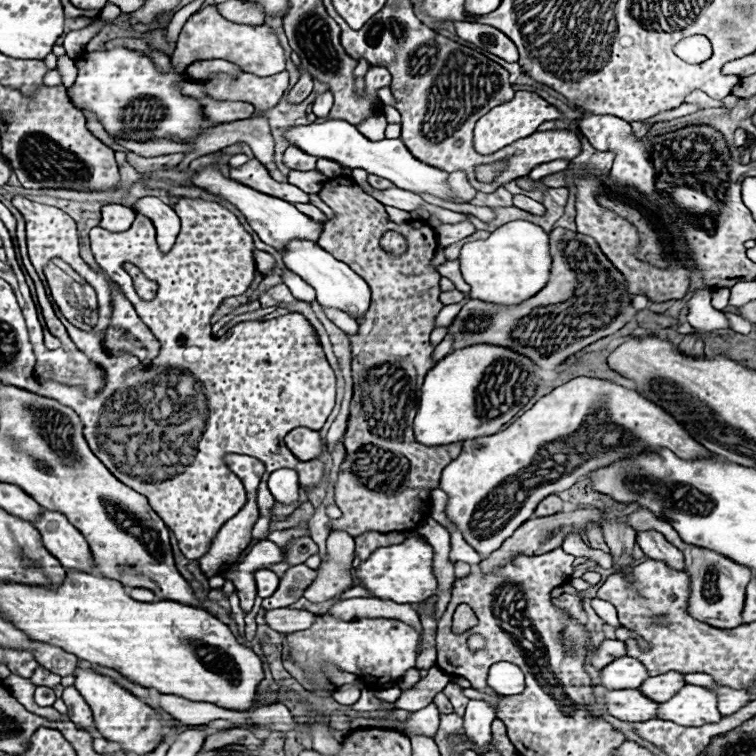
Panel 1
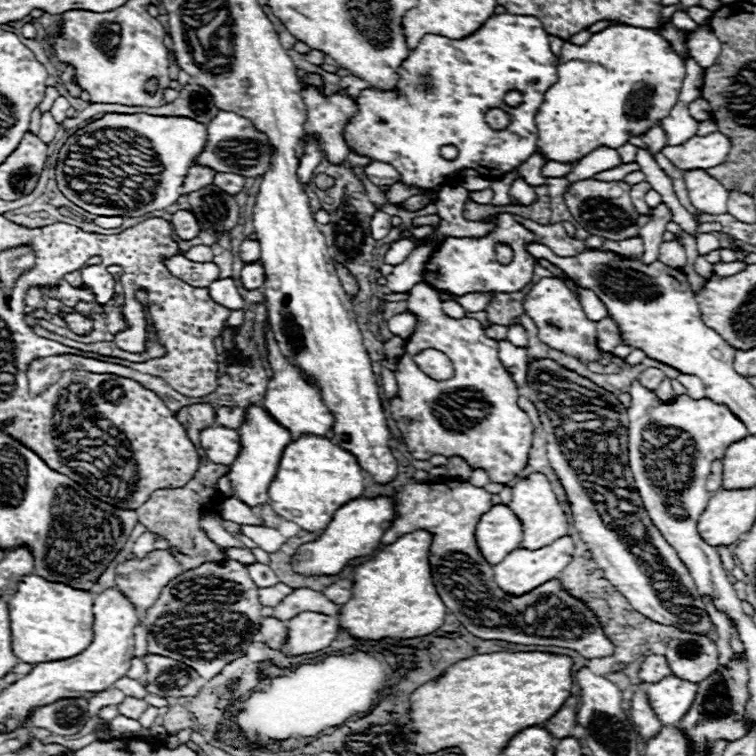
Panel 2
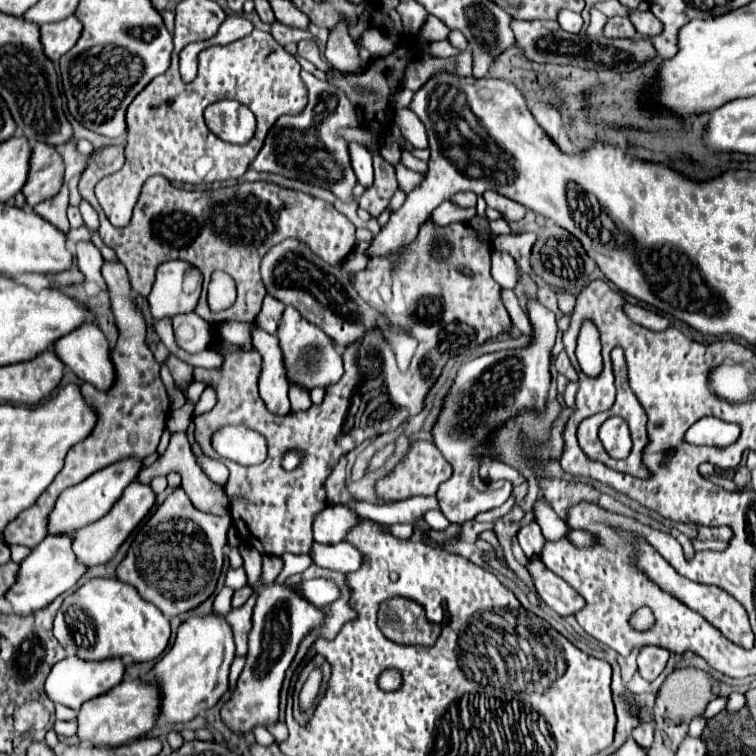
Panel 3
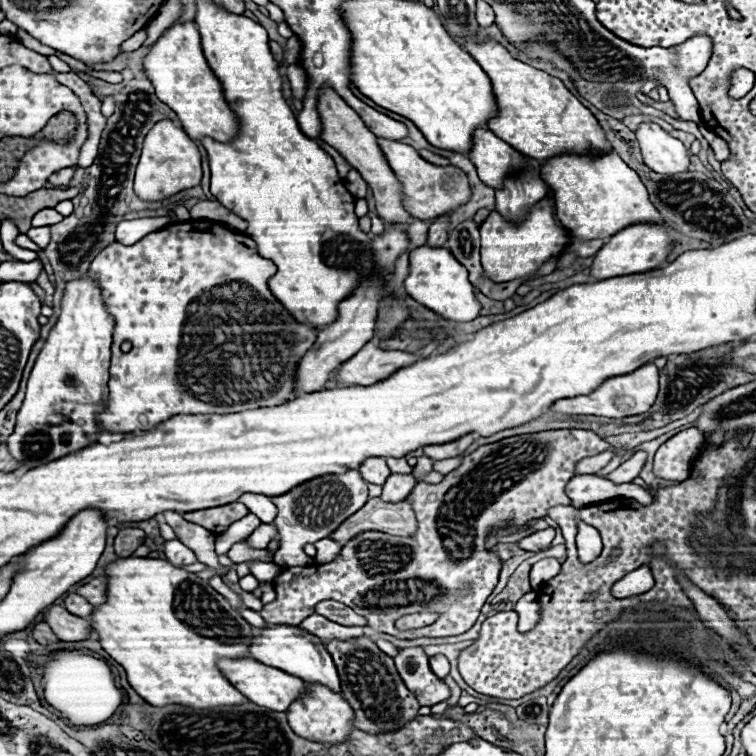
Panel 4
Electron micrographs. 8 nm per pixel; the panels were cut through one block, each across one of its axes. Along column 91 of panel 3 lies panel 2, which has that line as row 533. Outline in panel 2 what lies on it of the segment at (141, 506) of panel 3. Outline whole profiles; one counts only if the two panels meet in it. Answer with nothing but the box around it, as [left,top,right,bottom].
[510,472,568,550]

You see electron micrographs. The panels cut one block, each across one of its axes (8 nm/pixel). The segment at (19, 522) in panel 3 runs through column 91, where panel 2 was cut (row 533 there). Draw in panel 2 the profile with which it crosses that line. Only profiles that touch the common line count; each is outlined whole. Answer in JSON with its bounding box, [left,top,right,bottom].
[382,482,616,658]

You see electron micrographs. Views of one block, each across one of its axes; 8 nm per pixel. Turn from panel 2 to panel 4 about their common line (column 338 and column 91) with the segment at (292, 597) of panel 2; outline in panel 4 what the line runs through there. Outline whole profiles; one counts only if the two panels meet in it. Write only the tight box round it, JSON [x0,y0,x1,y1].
[64,594,92,618]

